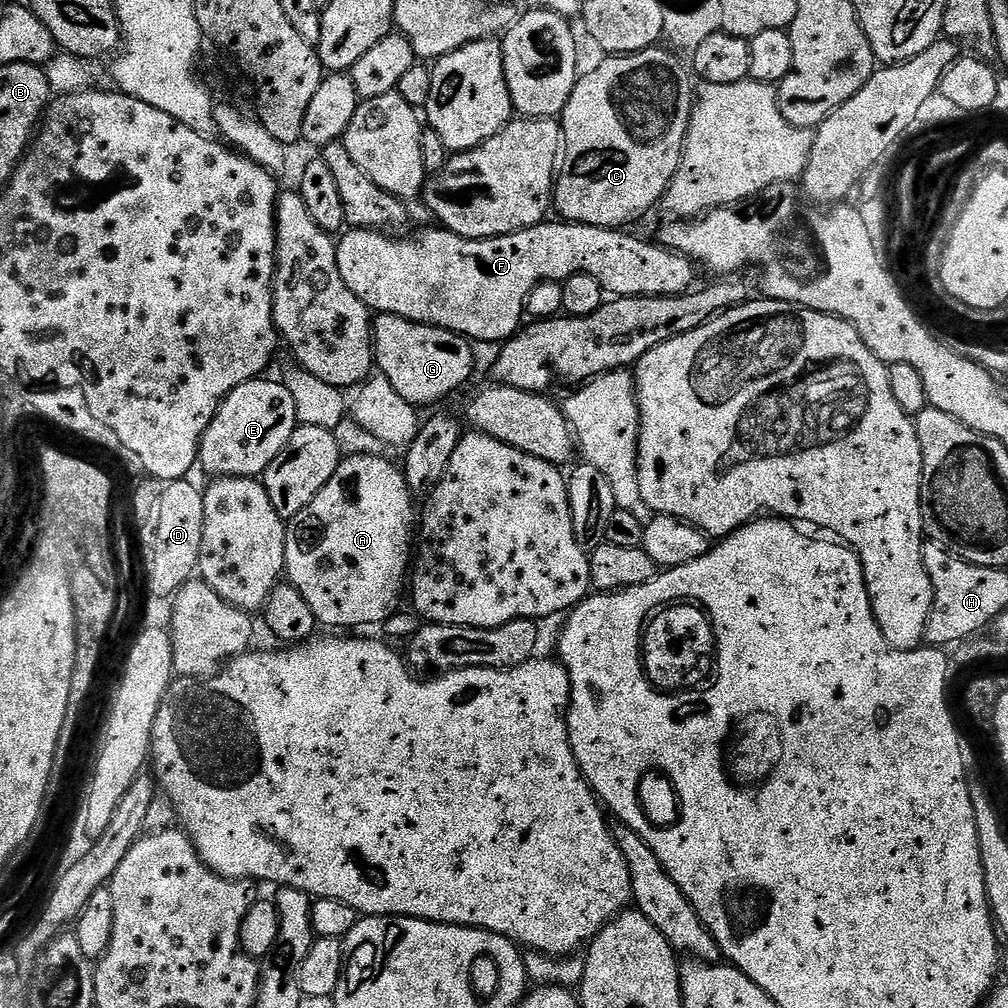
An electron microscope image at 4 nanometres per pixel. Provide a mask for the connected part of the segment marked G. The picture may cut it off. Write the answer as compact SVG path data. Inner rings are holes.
M380 314L372 326L374 364L394 390L415 406L436 404L456 392L472 376L472 348L459 331L415 324L401 316Z

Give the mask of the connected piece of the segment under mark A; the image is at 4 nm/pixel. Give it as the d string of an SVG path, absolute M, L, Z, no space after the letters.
M383 455L379 456L346 456L343 457L334 470L334 478L318 490L318 498L302 510L293 520L286 524L286 554L284 555L284 567L286 569L287 579L292 587L302 594L302 598L314 610L317 621L321 625L329 624L332 630L348 630L344 628L360 628L363 624L380 624L383 620L388 620L392 616L392 611L400 604L400 595L406 592L406 577L410 572L410 557L414 552L414 516L412 520L412 500L414 493L408 488L407 478L399 467L396 468L390 461L384 460Z

